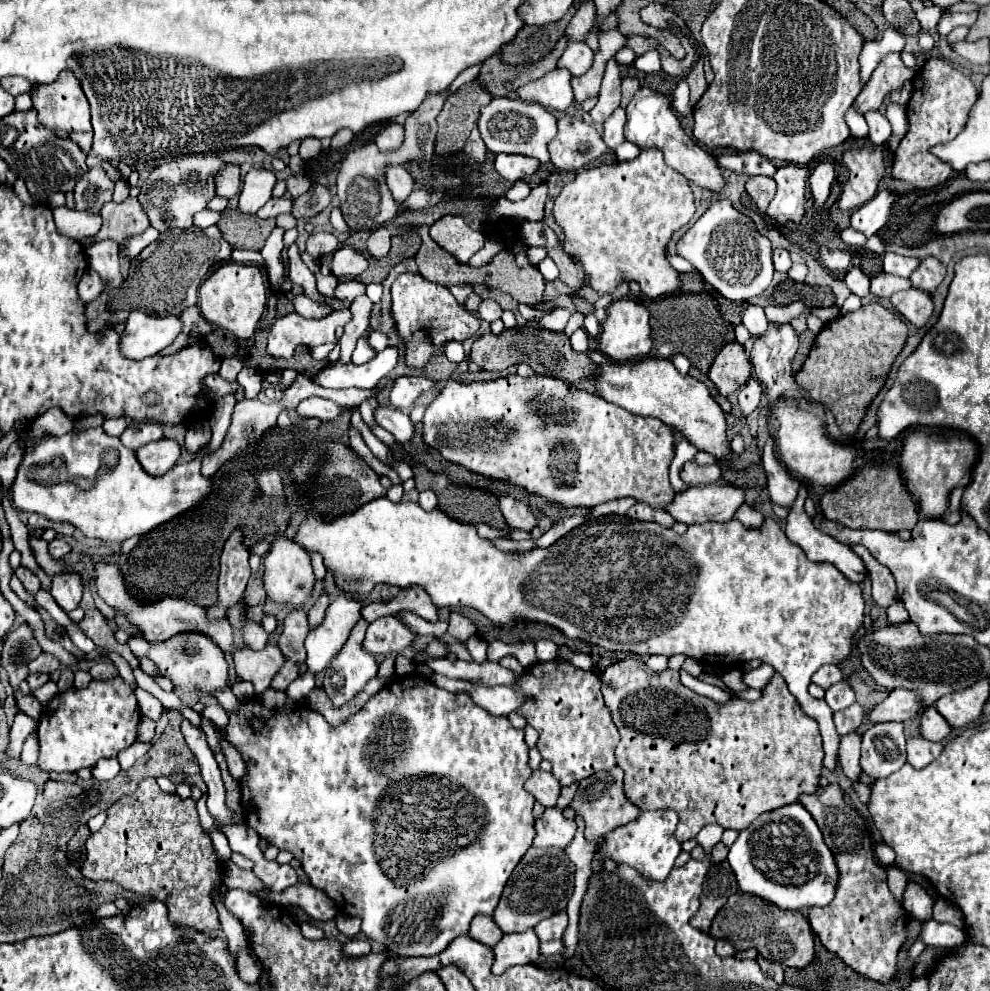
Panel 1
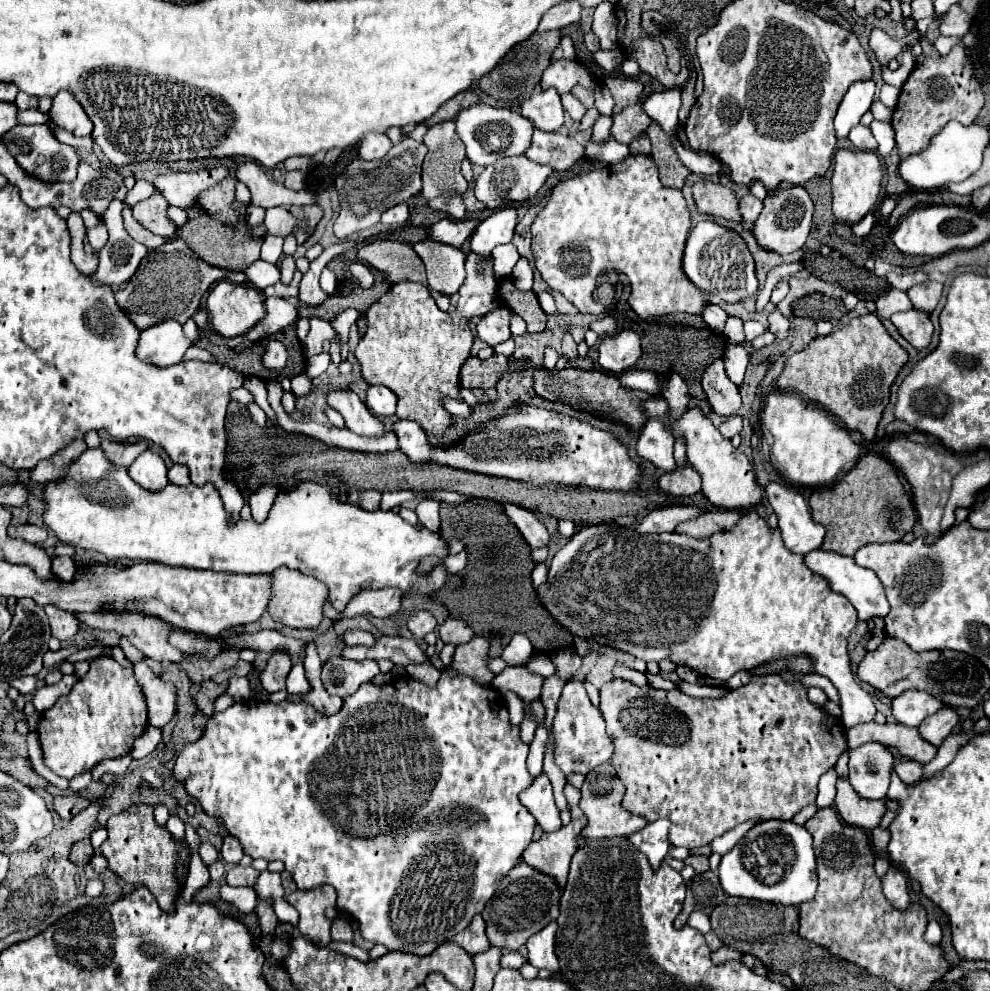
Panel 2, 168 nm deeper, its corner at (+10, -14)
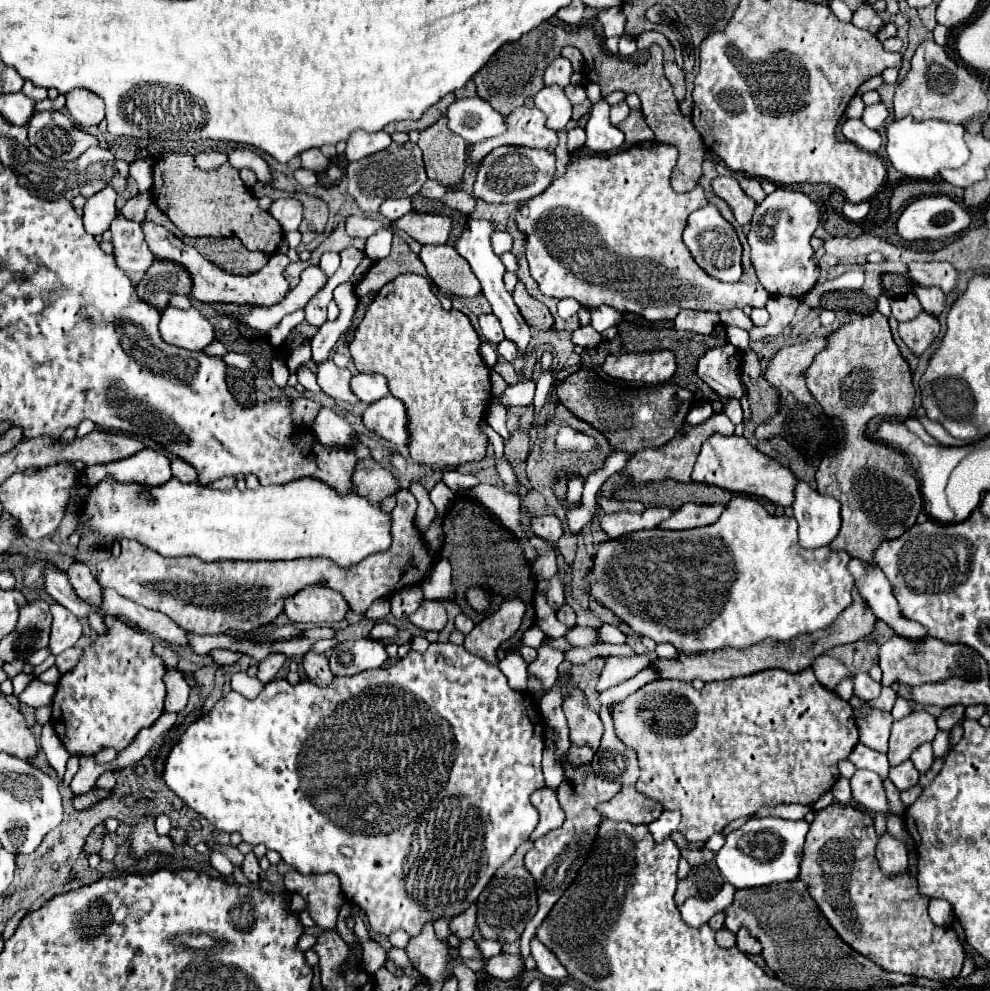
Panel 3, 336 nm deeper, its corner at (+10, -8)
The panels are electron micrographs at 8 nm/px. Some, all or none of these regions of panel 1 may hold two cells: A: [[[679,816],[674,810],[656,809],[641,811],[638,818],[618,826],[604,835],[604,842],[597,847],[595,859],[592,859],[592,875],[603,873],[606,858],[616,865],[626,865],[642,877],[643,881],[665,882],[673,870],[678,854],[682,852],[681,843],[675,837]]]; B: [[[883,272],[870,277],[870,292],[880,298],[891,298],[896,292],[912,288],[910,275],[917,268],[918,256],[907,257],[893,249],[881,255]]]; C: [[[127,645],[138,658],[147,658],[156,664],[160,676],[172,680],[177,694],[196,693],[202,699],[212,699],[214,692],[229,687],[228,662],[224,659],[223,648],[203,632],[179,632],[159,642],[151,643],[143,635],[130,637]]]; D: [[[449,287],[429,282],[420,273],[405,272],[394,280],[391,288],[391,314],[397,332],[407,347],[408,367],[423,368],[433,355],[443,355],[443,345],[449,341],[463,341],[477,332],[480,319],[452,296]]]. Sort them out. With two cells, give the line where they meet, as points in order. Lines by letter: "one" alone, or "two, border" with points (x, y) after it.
A: one
B: two, border (883, 272), (886, 271), (908, 279)
C: one
D: one

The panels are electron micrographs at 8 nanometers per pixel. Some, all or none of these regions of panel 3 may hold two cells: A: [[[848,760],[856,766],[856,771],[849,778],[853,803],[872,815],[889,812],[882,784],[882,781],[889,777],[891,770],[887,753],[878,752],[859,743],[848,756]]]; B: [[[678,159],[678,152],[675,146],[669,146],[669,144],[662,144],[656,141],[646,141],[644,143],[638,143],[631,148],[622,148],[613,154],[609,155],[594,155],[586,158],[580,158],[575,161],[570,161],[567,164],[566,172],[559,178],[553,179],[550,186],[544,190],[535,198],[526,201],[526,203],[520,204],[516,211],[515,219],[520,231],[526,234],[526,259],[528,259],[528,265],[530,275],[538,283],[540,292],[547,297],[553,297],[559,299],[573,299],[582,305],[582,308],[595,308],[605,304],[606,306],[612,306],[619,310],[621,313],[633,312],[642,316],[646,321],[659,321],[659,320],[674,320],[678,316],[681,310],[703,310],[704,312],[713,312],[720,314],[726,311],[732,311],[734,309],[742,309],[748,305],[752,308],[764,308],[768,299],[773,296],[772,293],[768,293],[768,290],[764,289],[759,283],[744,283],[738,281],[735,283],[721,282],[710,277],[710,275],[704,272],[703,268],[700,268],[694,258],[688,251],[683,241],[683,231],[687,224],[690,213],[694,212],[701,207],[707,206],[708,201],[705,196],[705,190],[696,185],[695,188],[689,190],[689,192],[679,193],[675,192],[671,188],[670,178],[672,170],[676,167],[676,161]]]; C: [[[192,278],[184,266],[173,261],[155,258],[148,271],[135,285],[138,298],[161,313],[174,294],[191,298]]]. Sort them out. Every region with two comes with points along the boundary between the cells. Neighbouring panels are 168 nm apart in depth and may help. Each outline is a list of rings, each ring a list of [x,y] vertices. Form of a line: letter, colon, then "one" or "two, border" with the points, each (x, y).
A: two, border (856, 769), (858, 767), (872, 769), (882, 780)
B: one
C: one

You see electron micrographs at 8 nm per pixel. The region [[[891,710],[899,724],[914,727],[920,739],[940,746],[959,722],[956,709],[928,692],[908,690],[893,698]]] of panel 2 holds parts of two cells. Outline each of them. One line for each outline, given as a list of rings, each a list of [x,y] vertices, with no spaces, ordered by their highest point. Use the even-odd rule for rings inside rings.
[[[914,689],[902,692],[900,696],[893,699],[891,710],[896,722],[915,729],[926,716],[947,707],[943,700],[939,700],[933,694]]]
[[[952,706],[941,708],[941,711],[926,716],[924,720],[917,725],[917,732],[920,739],[940,746],[943,740],[953,732],[954,726],[959,722],[959,716],[956,714],[956,709]]]

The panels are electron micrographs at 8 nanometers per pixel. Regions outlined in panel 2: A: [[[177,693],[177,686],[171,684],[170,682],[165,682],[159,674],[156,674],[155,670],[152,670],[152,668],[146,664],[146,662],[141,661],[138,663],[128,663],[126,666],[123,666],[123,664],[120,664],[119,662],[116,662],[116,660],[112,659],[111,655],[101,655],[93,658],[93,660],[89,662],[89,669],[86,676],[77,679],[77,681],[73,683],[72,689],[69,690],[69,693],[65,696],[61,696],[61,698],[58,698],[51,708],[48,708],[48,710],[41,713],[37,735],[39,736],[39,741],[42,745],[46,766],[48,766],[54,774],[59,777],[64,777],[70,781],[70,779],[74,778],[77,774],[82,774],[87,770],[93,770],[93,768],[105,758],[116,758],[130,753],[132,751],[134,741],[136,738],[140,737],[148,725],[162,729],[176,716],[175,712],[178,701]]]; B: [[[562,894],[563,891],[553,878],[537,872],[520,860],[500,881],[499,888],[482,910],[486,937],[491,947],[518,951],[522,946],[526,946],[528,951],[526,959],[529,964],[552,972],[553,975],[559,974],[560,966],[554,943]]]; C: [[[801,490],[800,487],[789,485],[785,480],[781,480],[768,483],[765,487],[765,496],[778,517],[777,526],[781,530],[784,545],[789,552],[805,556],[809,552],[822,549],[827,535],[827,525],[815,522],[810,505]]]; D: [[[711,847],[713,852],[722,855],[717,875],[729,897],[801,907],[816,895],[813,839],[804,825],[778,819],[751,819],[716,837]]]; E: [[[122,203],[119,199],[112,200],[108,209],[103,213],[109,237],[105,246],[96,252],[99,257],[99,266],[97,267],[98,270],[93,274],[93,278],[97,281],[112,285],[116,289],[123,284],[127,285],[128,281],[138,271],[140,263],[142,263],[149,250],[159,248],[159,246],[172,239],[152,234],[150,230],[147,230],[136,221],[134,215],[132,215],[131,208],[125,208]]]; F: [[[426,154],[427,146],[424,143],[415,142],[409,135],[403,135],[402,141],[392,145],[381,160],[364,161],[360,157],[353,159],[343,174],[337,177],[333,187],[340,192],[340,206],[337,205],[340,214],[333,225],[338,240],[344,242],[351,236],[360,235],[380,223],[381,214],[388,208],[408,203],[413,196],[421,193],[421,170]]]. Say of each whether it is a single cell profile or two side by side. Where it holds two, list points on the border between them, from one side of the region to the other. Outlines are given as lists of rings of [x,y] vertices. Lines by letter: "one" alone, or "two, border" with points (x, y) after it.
A: two, border (135, 663), (135, 680), (142, 689), (146, 701), (147, 721), (149, 724)
B: two, border (555, 921), (550, 921), (544, 925), (526, 941), (525, 945)
C: one
D: two, border (760, 820), (741, 838), (722, 855)
E: two, border (124, 207), (122, 209), (122, 223), (125, 229), (137, 241), (149, 249)
F: one

